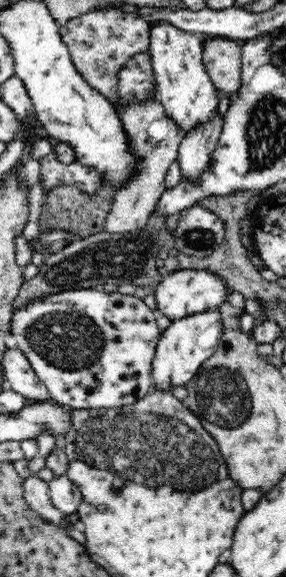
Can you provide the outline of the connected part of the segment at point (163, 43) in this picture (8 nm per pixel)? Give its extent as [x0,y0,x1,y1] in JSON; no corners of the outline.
[150,21,218,133]

